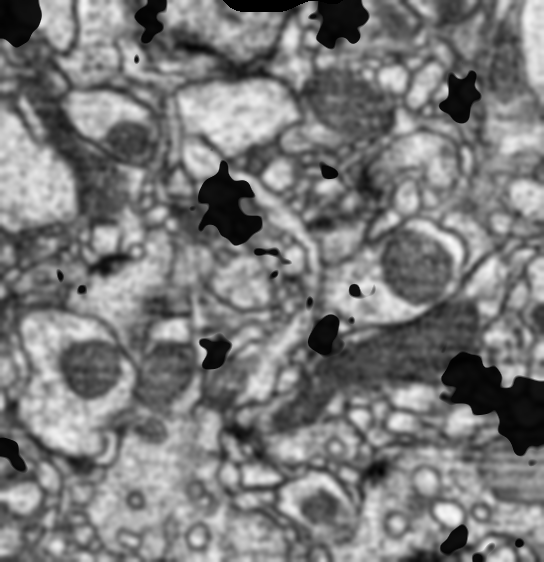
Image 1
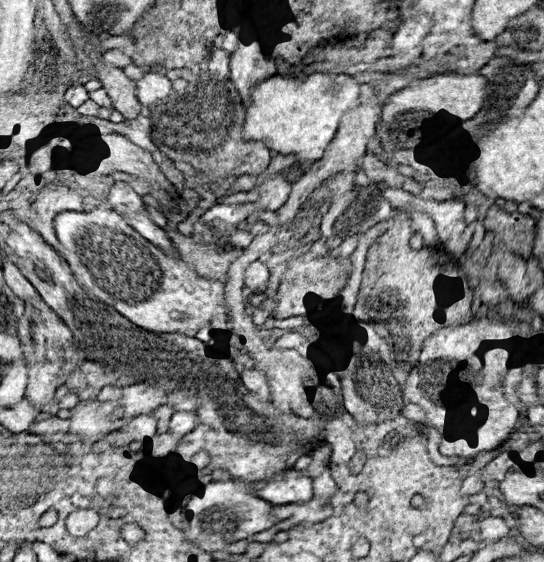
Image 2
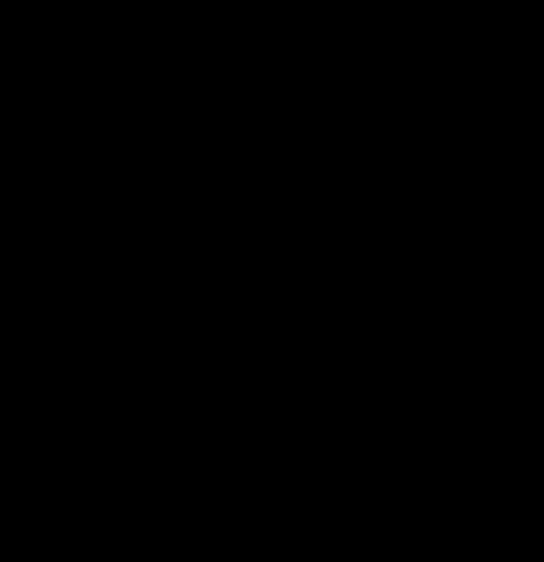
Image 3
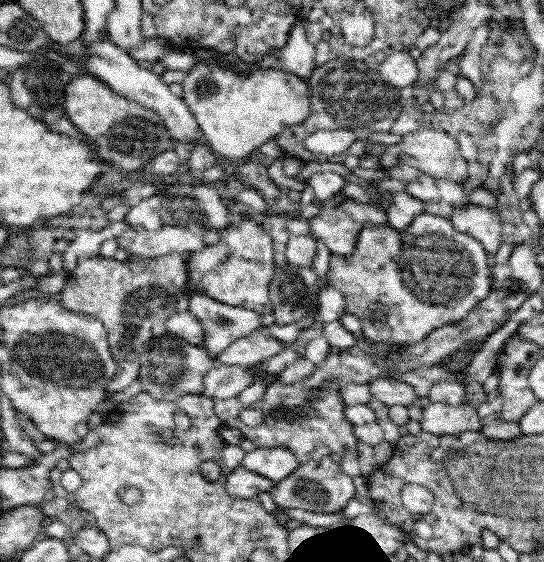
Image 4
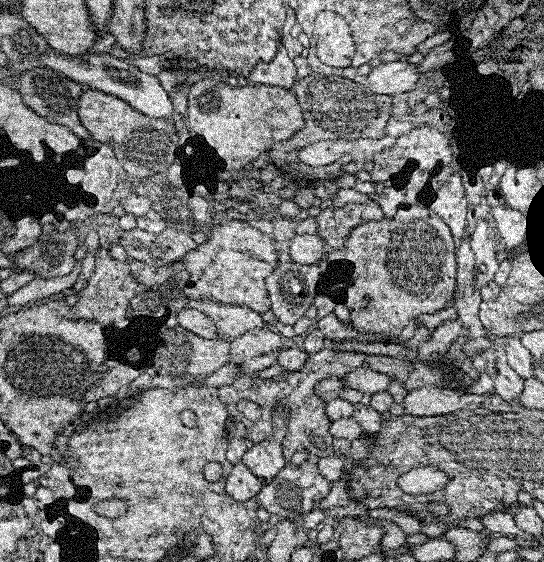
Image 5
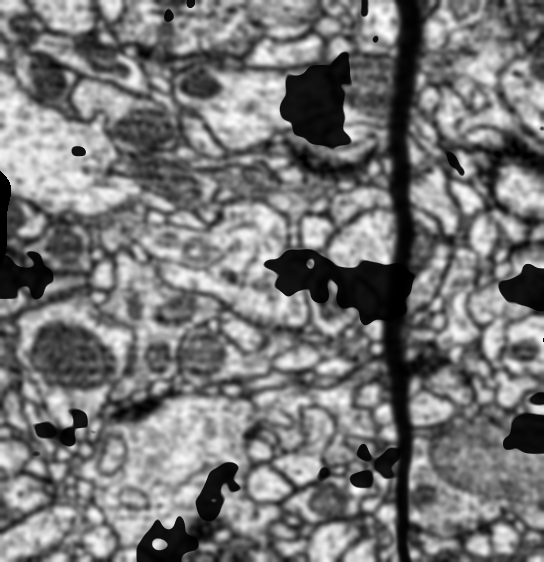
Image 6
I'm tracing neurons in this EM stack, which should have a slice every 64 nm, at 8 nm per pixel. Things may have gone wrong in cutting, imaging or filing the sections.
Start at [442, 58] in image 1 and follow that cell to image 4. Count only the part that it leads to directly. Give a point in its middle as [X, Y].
[430, 37]

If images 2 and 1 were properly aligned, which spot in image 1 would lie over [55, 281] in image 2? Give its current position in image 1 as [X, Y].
[481, 297]

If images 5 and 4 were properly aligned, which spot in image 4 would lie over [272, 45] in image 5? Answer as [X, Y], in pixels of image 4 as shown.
[287, 29]

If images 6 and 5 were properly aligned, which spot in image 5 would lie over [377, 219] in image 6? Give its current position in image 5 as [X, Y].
[367, 229]

